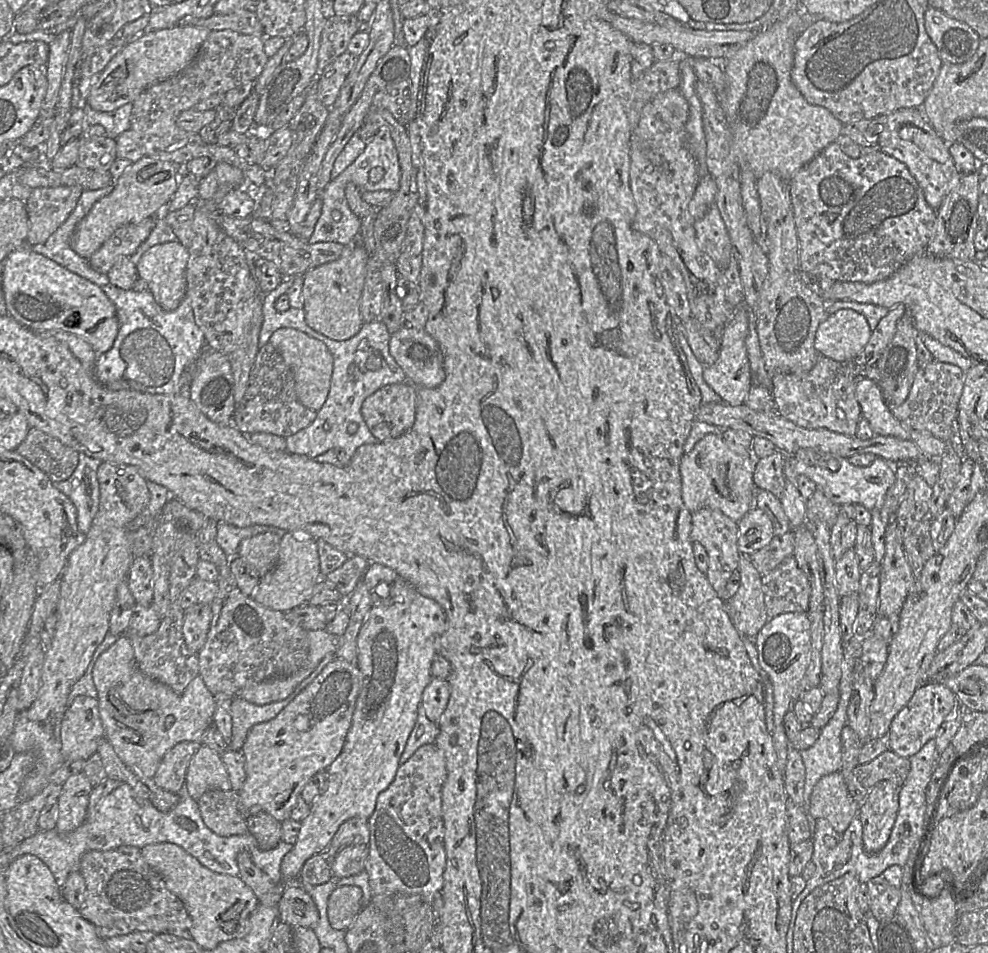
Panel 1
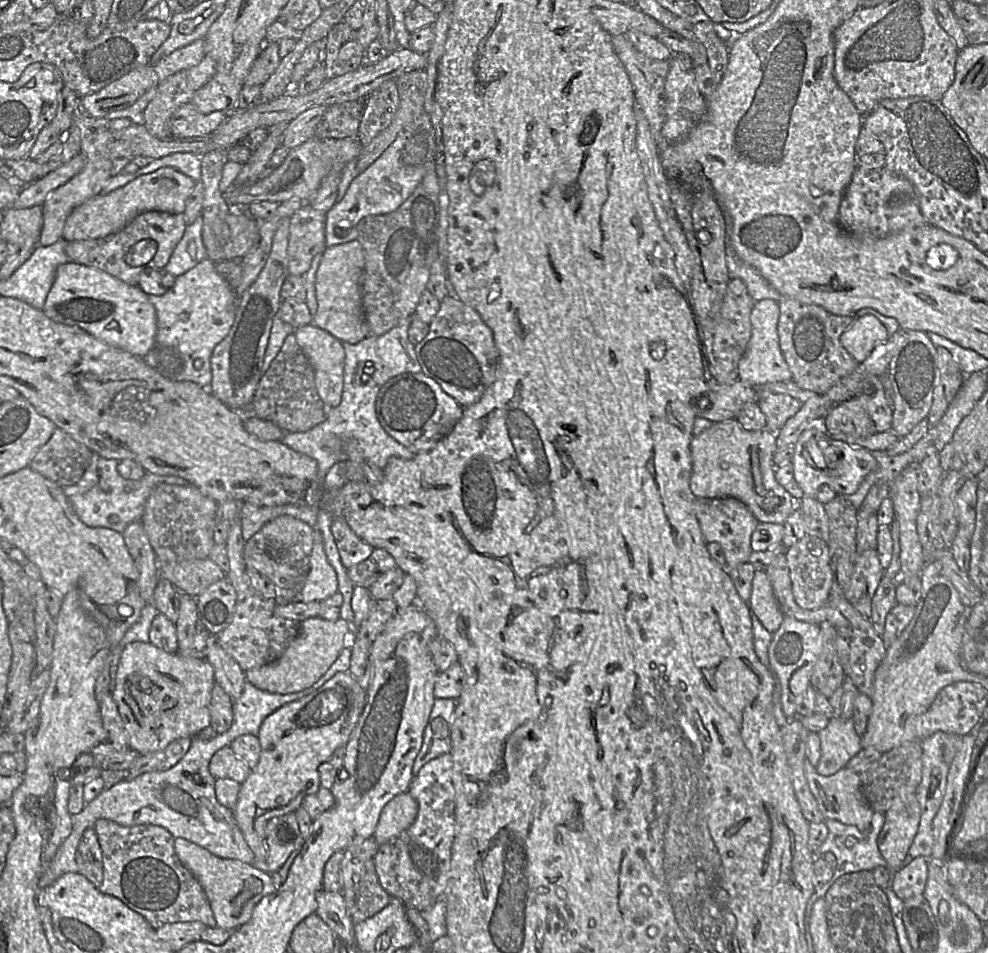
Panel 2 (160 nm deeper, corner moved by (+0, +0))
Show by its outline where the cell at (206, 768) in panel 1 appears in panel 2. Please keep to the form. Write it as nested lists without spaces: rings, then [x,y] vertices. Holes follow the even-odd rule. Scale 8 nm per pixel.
[[[230,746],[216,751],[211,757],[208,770],[215,779],[231,779],[238,783],[245,781],[251,769],[238,757]]]

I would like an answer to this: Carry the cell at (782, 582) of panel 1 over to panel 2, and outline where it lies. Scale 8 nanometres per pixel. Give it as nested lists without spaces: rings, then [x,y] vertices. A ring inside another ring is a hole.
[[[806,535],[792,547],[785,549],[784,554],[790,571],[792,593],[797,605],[806,610],[815,610],[823,606],[829,598],[834,581],[828,541]]]

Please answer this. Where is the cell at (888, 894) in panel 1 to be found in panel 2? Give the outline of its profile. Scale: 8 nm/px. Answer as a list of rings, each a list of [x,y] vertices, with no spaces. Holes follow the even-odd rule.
[[[923,856],[906,857],[903,867],[893,872],[890,888],[905,901],[923,894],[928,877],[929,859]]]

